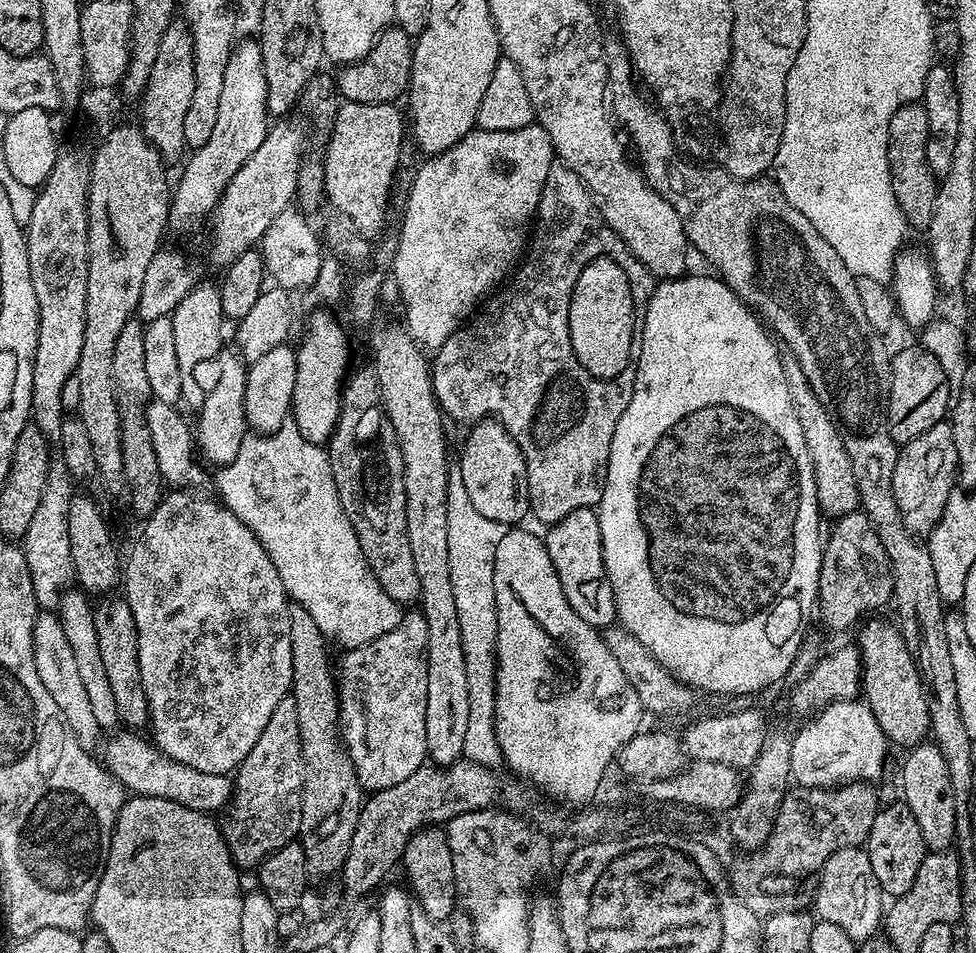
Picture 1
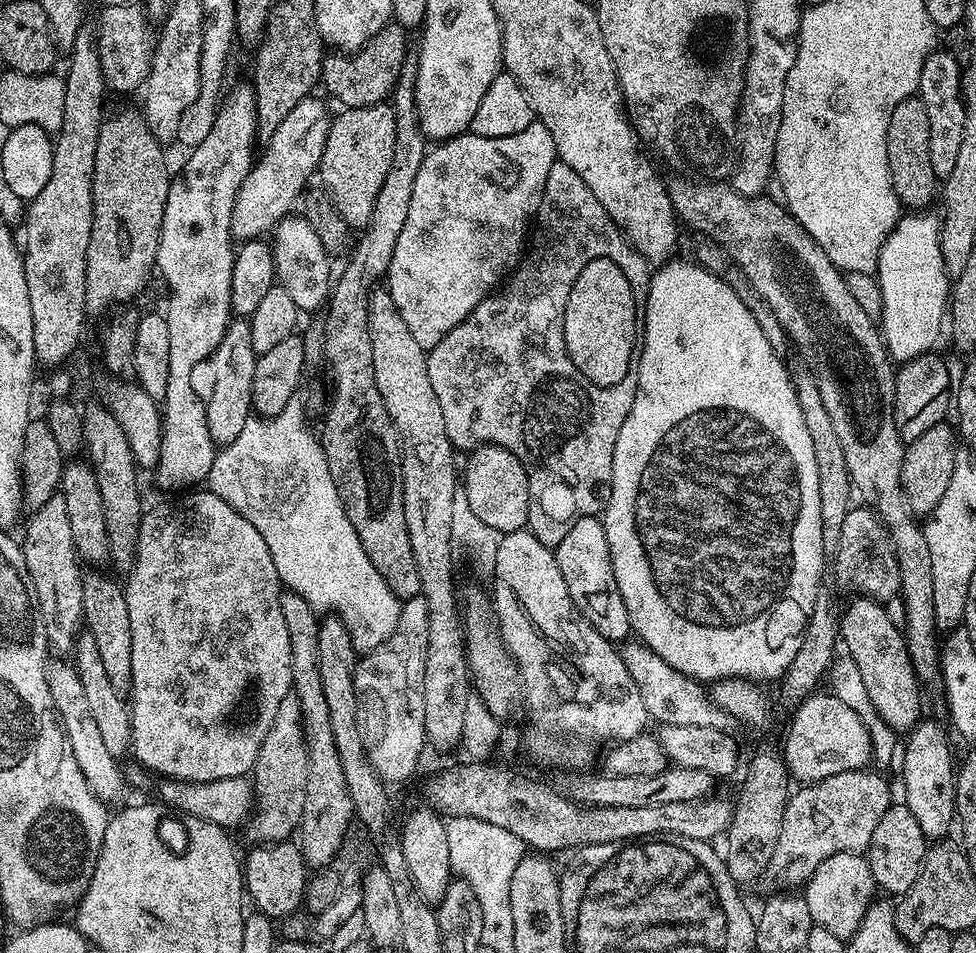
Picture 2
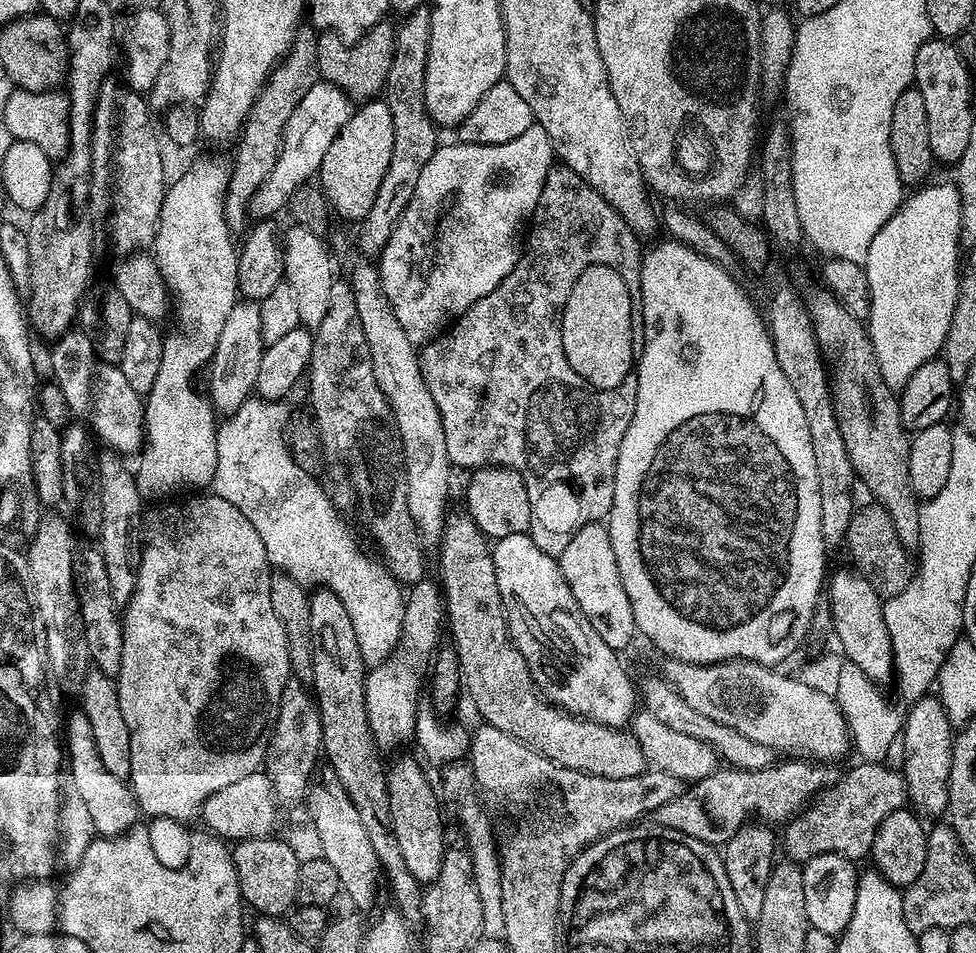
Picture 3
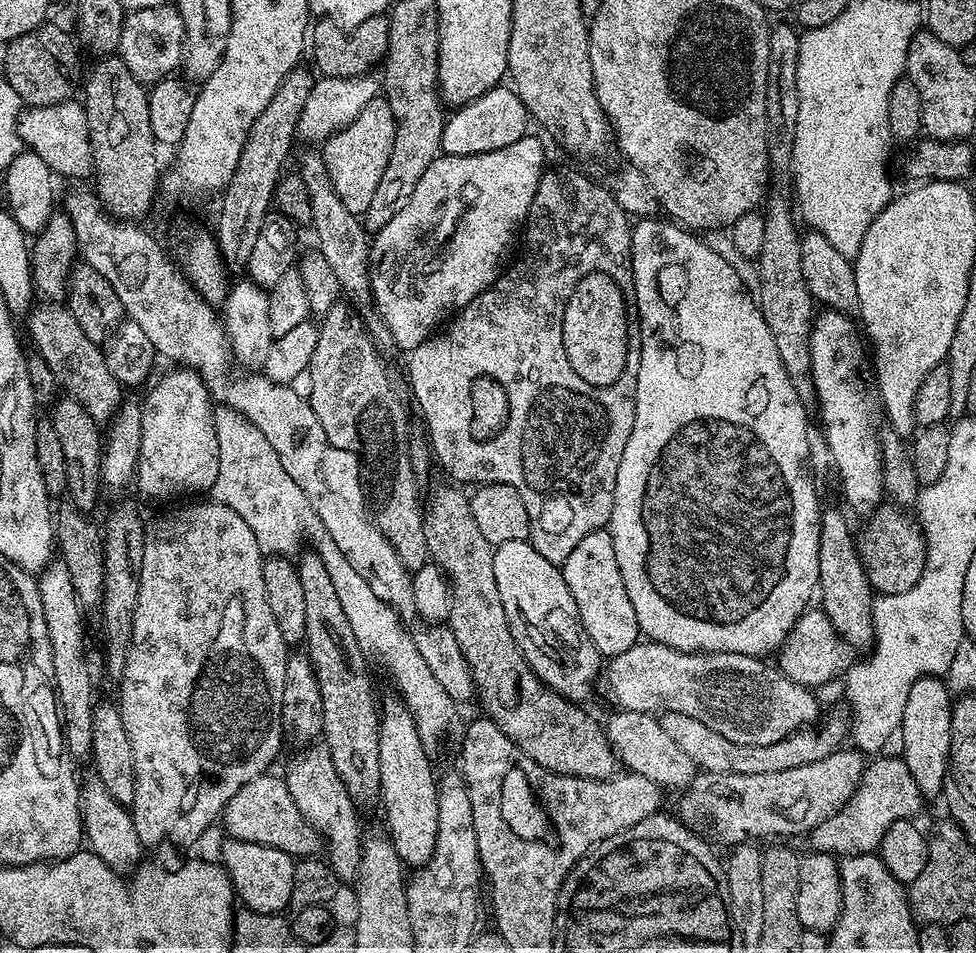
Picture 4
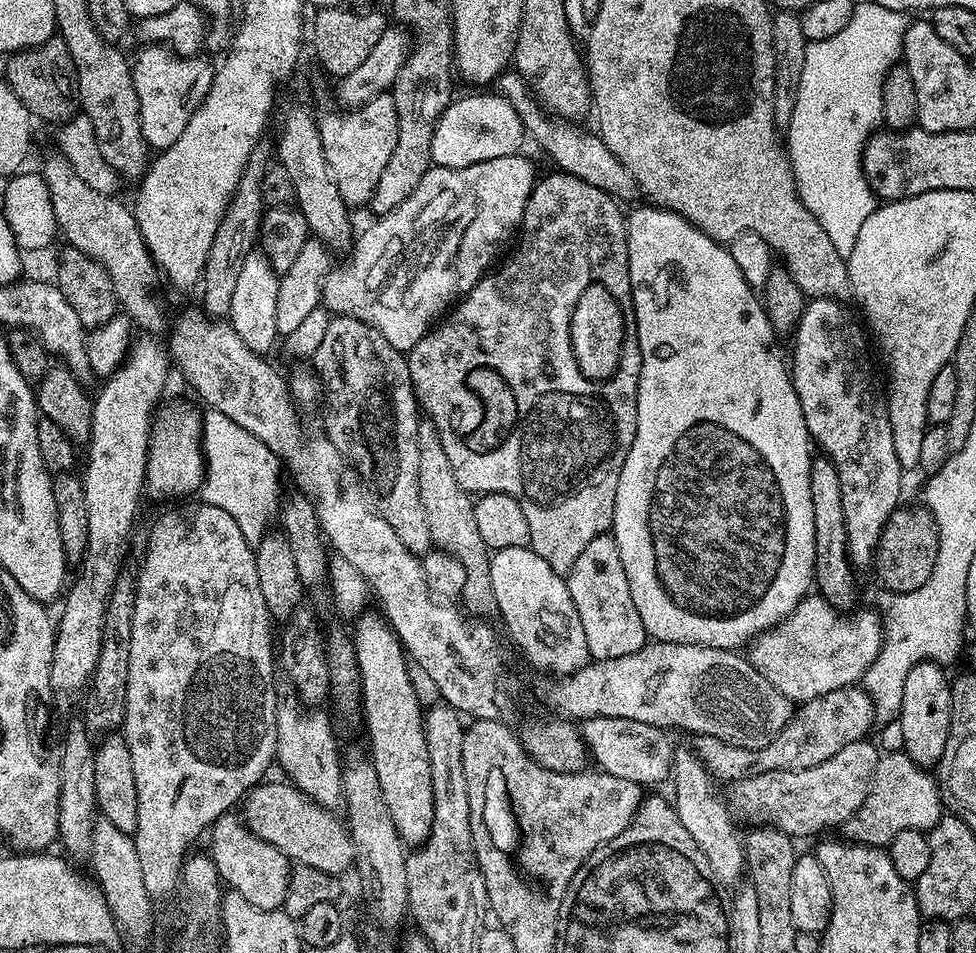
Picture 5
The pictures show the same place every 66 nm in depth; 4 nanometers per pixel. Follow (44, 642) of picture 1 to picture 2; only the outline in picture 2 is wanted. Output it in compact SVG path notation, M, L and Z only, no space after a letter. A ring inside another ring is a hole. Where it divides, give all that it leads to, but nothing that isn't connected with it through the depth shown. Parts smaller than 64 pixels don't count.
M56 660L47 665L48 685L50 686L50 698L56 707L59 727L66 741L67 751L70 753L71 763L78 770L82 770L82 778L90 786L92 793L99 800L113 802L124 796L124 780L126 784L126 772L120 769L121 761L106 750L103 739L92 717L91 707L82 687L82 678L78 678L75 667L71 663L63 664Z

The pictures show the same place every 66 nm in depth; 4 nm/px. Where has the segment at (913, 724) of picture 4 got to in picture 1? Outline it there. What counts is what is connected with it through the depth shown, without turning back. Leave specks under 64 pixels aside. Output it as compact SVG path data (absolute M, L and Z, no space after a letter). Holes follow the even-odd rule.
M934 742L917 744L907 753L904 769L900 776L904 779L903 803L910 806L910 814L918 822L918 830L922 830L922 842L928 852L946 852L956 842L956 799L950 786L950 770L946 770L946 758L942 758L942 750Z

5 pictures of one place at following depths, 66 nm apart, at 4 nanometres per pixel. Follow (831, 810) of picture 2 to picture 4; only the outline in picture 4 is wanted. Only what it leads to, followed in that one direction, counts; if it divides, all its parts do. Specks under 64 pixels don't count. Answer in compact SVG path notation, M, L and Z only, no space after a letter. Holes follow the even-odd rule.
M881 755L873 759L864 769L864 777L856 788L846 806L838 810L830 818L826 818L812 829L811 847L817 852L830 852L837 857L861 856L867 852L875 853L879 849L882 838L890 826L899 820L912 820L919 810L922 797L914 778L910 778L910 770L899 755Z

